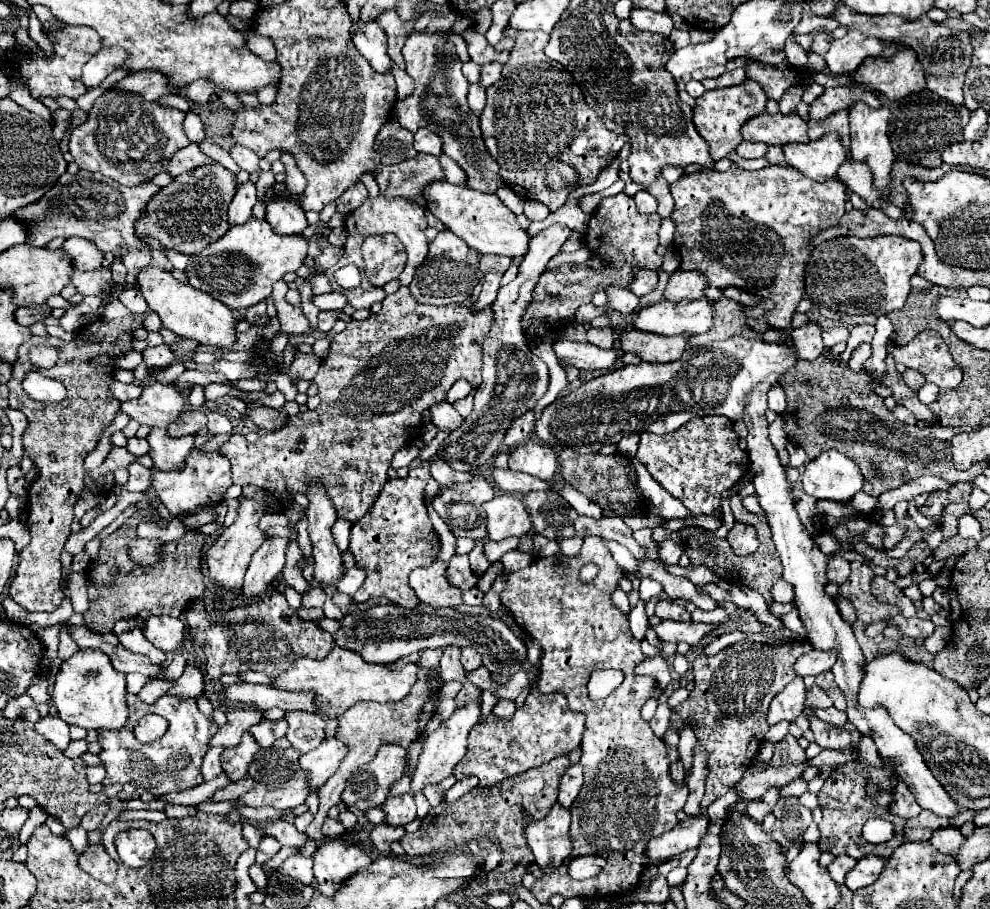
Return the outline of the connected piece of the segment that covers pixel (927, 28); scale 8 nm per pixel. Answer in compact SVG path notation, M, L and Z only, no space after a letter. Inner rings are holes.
M837 6L837 12L833 14L833 18L839 20L841 26L845 26L847 30L859 30L865 36L875 36L887 42L895 42L895 40L905 42L919 56L919 62L925 70L927 88L951 100L953 104L963 104L961 88L963 88L965 72L971 66L971 40L967 40L965 32L951 32L939 22L929 20L925 14L919 16L919 20L905 20L899 16L867 16L851 10L849 6Z

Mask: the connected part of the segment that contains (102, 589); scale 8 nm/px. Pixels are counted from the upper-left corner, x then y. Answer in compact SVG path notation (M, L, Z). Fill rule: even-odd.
M139 509L132 517L128 518L113 534L105 536L101 542L99 558L95 562L95 570L89 574L99 588L99 600L91 602L89 610L83 614L87 628L99 634L107 634L113 630L117 620L131 620L137 618L141 610L149 610L155 616L175 616L179 618L187 604L203 596L203 572L201 572L201 548L203 548L203 534L195 530L187 530L181 540L169 542L165 546L167 556L163 564L155 564L155 568L135 568L131 558L127 556L127 540L135 538L135 529L139 523L154 513L149 509Z

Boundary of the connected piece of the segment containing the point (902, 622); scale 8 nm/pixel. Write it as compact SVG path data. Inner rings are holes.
M893 616L885 620L887 626L895 626L901 630L901 634L911 636L911 638L929 638L935 630L931 620L921 620L921 618L905 618L905 616Z

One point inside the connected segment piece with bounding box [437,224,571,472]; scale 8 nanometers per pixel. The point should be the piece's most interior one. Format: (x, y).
(514, 379)

